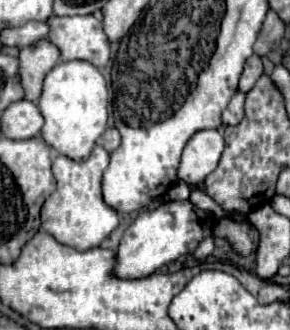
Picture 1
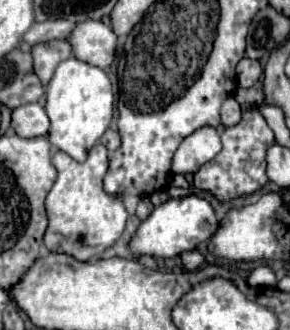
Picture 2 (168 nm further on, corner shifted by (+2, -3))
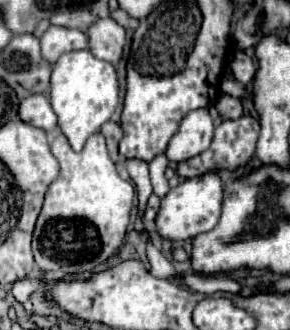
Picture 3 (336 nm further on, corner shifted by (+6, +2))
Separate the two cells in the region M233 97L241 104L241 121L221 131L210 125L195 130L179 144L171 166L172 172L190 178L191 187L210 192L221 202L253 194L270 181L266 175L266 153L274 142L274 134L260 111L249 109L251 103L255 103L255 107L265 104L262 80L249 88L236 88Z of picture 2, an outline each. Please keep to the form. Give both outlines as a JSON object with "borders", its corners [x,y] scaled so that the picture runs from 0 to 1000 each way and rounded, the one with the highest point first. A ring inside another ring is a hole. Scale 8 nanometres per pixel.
{"borders":[[[[886,242],[859,267],[814,267],[803,294],[831,315],[831,367],[807,385],[762,391],[762,461],[655,536],[659,567],[724,582],[762,612],[872,588],[931,548],[917,530],[917,464],[945,430],[945,406],[897,336],[883,327],[872,327],[872,336],[859,330],[866,312],[879,312],[879,324],[914,315],[903,242]]],[[[707,379],[638,415],[597,470],[593,521],[655,539],[707,494],[738,482],[766,448],[759,406],[759,391]]]]}

